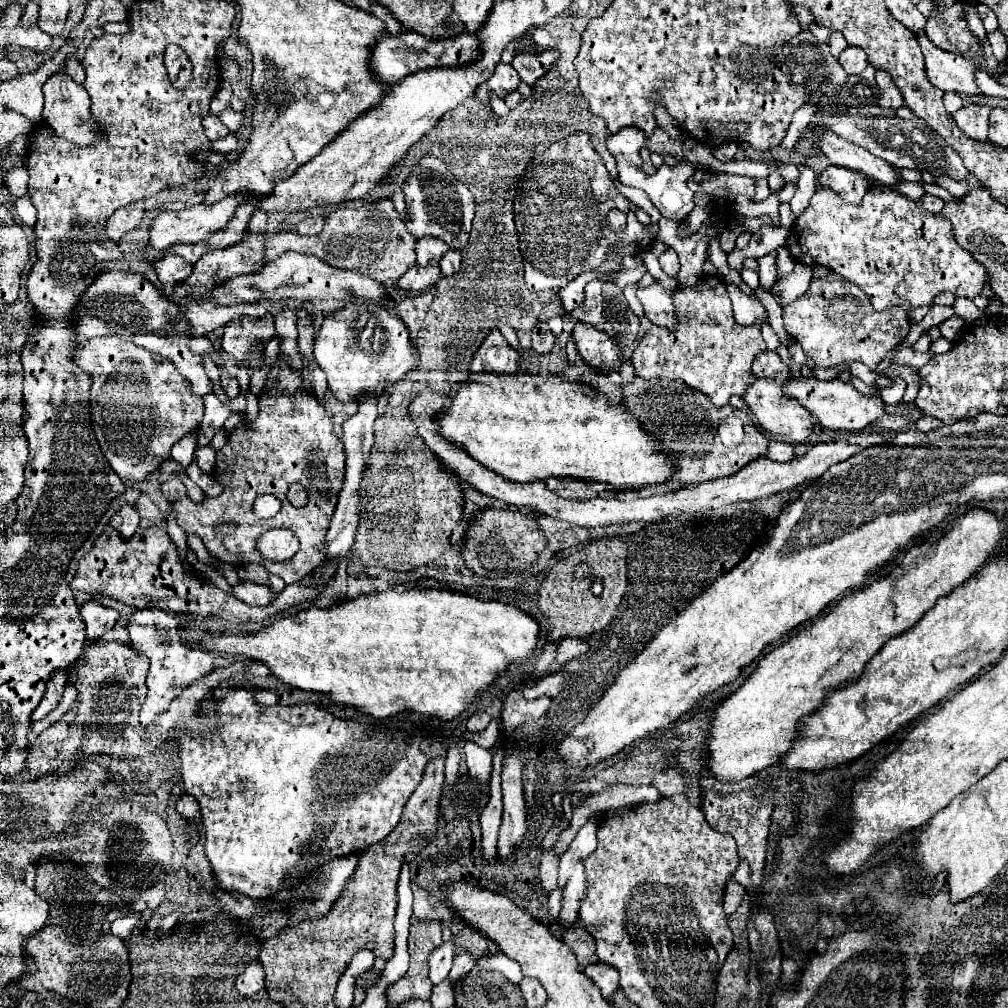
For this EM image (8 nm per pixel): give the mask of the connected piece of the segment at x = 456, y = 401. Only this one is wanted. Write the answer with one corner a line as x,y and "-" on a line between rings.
480,373
479,379
480,385
469,385
467,389
465,389
465,385
461,385
461,389
453,395
451,405
445,411
437,413
433,417
433,423
439,427
437,433
441,437
445,437
447,441
453,441
461,449
465,449
475,461
479,461
481,465
493,469
495,473
503,475
509,481
531,483
531,481
547,479
547,477
555,475
555,477
579,477
579,479
587,479
587,481
603,481
603,483
613,485
613,489
637,489
637,487
651,485
651,483
663,483
675,471
675,468
671,465
671,461
669,461
669,457
665,455
665,447
661,443
657,443
655,439
651,439
651,435
641,429
641,423
635,419
635,415
631,415
629,411
613,405
603,393
597,393
595,389
591,389
591,387
587,387
583,383
569,383
569,381
563,381
561,377
551,375
551,373
517,373
512,375

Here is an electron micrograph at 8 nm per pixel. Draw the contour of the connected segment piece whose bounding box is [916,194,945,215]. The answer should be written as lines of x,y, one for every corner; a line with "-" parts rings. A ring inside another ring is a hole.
928,194
916,200
916,203
935,215
940,214
943,205
945,204
940,198

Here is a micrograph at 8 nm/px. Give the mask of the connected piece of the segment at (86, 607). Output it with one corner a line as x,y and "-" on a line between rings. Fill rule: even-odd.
95,599
83,603
81,617
85,621
87,641
97,641
105,631
109,631
119,621
119,611
97,603

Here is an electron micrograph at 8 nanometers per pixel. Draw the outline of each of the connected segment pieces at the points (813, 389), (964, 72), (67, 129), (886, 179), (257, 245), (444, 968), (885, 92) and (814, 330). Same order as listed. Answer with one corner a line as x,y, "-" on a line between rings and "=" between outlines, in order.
789,377
785,383
785,393
795,397
809,413
813,413
813,417
829,429
843,429
843,431
859,431
865,429
867,425
871,425
873,421
877,421
879,417
885,415
883,411
883,401
879,395
863,395
859,393
851,381
843,383
841,379
829,379
829,381
821,381
821,379
813,379
813,377
=
925,33
919,35
919,47
925,57
925,73
935,87
943,91
981,95
973,75
979,69
978,57
967,60
957,53
947,53
935,47
=
53,73
47,81
45,81
45,87
43,87
43,93
45,93
45,109
43,109
43,119
45,123
49,123
53,127
53,131
75,143
75,145
91,145
99,139
105,139
103,135
97,135
99,131
99,125
91,119
89,115
89,105
91,105
91,99
87,95
87,91
77,85
67,73
=
821,127
809,129
809,131
813,137
819,139
819,151
829,159
829,163
859,171
863,175
869,175
871,179
875,179
877,183
881,183
885,187
891,187
899,181
899,177
893,173
889,163
871,155
863,147
859,147
851,141
845,141
837,133
825,131
=
245,235
245,243
237,243
237,247
225,247
221,251
211,251
205,253
195,265
193,265
193,273
177,283
177,287
167,295
167,299
171,301
181,301
185,297
189,299
201,299
205,293
209,293
215,285
227,281
233,275
247,275
247,273
257,273
263,265
263,257
265,257
265,241
267,235
=
445,943
431,953
431,957
429,957
429,979
433,985
441,983
449,975
453,957
455,957
455,943
=
877,75
877,85
881,87
881,101
879,105
881,107
887,107
887,109
899,109
903,105
903,99
901,99
901,91
897,91
897,85
893,83
893,79
889,79
889,75
=
833,273
819,277
819,279
813,279
805,295
797,297
797,301
793,301
789,305
783,305
785,331
803,347
805,355
811,357
811,361
819,367
835,367
839,363
851,365
851,363
859,361
859,363
863,363
875,371
877,365
885,359
885,353
889,349
893,349
908,334
911,323
903,319
907,319
907,313
899,307
877,313
873,309
873,305
869,303
867,295
861,289
857,289
855,283
849,283
849,281
845,281

